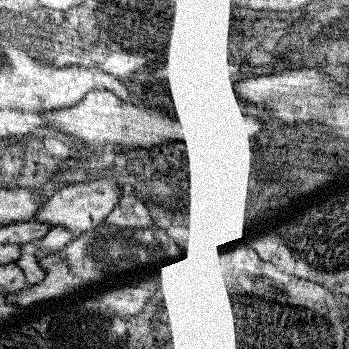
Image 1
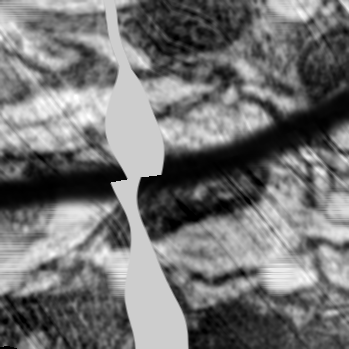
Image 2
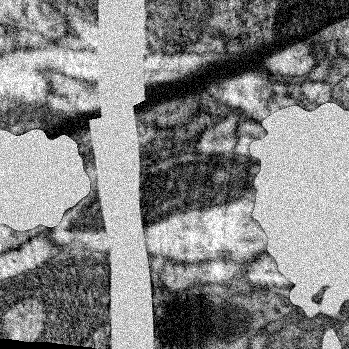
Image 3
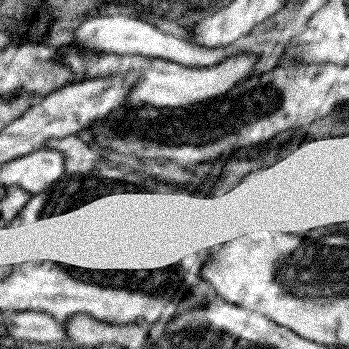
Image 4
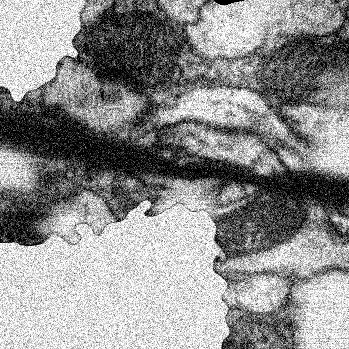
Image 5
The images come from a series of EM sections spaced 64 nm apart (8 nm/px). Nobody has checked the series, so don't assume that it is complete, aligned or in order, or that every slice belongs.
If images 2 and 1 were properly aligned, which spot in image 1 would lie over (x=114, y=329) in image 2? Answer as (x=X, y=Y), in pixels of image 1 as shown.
(x=155, y=321)

